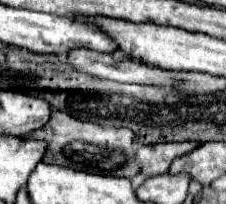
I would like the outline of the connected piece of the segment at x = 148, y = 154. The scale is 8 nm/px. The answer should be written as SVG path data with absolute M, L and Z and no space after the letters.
M185 141L185 143L157 143L157 145L147 145L147 147L139 147L135 159L139 159L141 163L141 173L145 177L153 177L153 175L161 175L167 173L171 161L175 157L181 157L185 153L189 153L191 149L195 149L199 143L193 141Z

